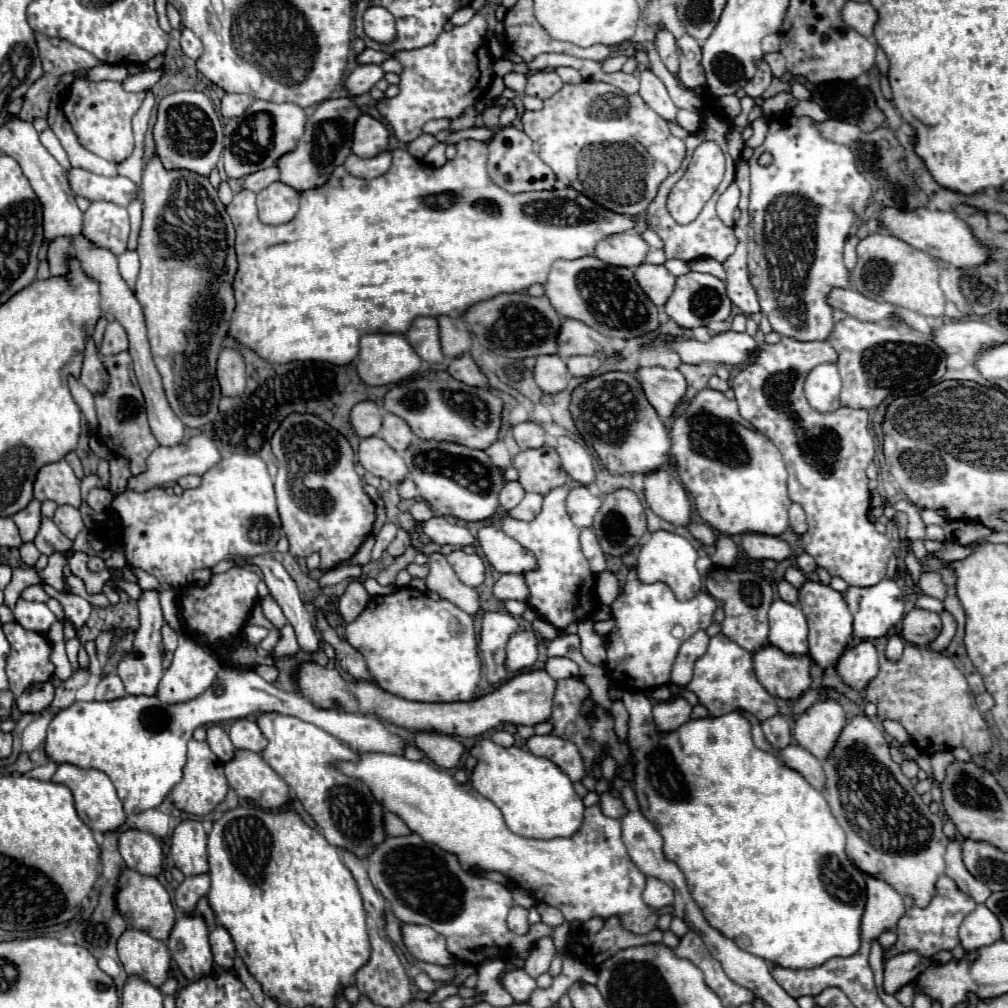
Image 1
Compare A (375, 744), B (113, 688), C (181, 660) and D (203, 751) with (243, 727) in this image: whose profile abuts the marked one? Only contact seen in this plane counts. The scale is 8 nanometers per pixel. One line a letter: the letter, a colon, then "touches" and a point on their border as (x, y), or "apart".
A: touches (241, 718)
B: apart
C: apart
D: apart

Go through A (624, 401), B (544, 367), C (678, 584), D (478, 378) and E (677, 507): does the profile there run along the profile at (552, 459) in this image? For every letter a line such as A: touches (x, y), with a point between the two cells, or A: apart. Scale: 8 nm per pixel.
A: apart
B: apart
C: apart
D: apart
E: apart

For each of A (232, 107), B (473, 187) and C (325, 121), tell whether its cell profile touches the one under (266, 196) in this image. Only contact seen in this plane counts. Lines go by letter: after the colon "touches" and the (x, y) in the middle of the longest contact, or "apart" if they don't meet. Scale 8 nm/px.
A: apart
B: touches (276, 224)
C: touches (289, 186)

